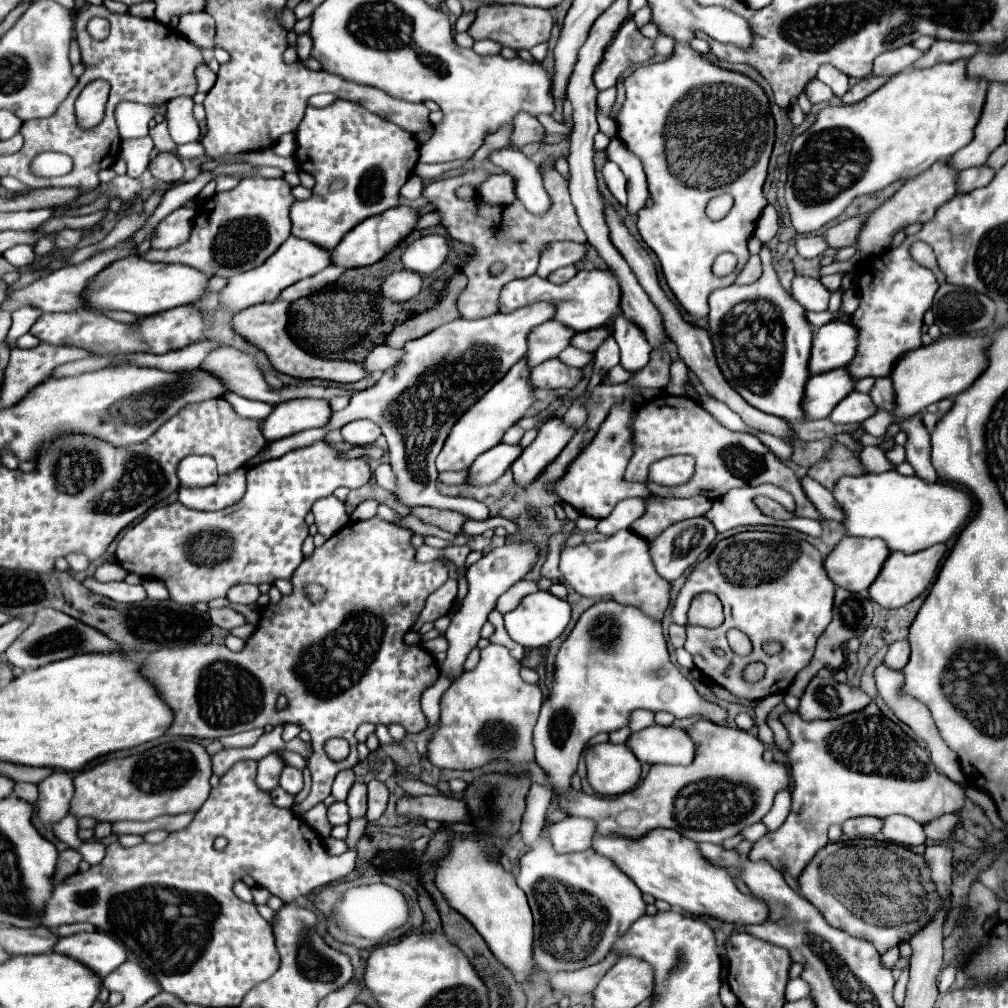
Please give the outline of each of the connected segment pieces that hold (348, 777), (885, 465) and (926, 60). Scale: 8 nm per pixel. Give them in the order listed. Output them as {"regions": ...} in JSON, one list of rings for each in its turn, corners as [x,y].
{"regions":[[[[353,770],[339,772],[337,778],[335,778],[335,784],[333,784],[333,792],[331,792],[335,796],[335,800],[345,800],[353,782],[355,782],[355,772]]],[[[865,446],[861,452],[861,460],[869,472],[885,472],[893,468],[885,458],[885,450],[879,446]]],[[[935,40],[935,44],[913,64],[913,68],[929,68],[937,62],[953,62],[959,58],[971,58],[973,52],[981,52],[983,46],[967,44],[967,42],[953,42],[953,40]]]]}

